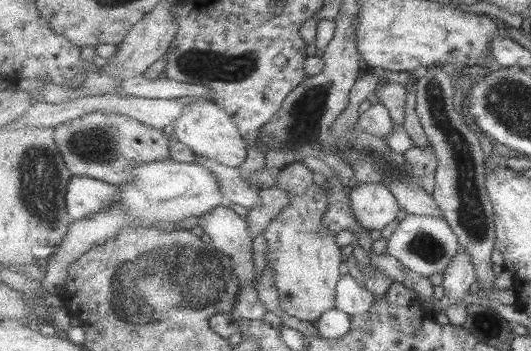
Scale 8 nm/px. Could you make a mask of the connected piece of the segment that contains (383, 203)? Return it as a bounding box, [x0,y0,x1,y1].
[350,182,401,231]

